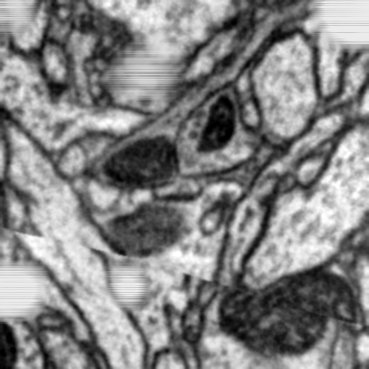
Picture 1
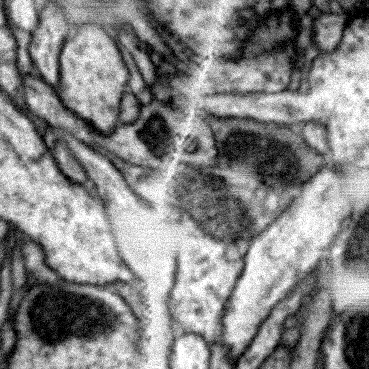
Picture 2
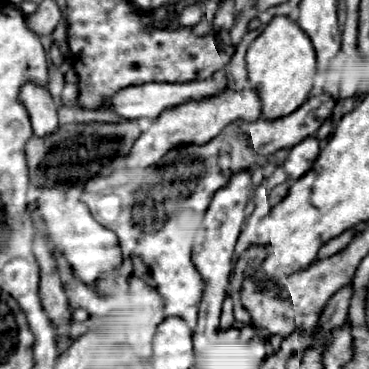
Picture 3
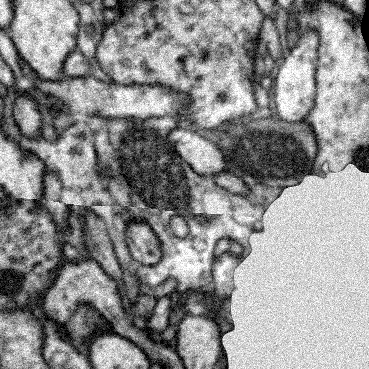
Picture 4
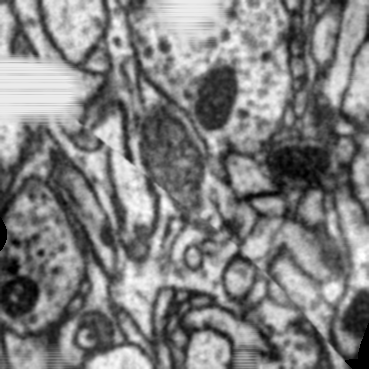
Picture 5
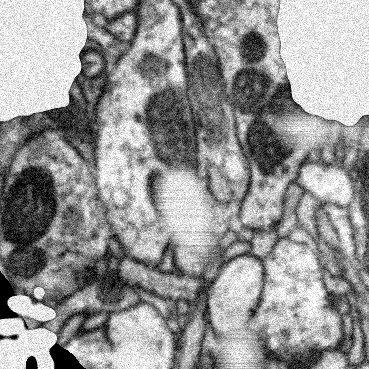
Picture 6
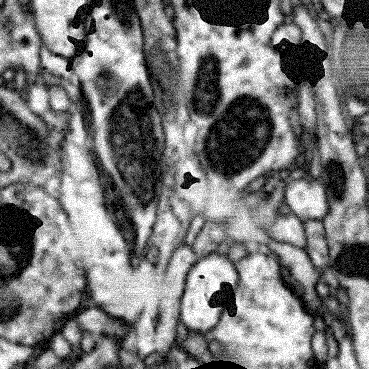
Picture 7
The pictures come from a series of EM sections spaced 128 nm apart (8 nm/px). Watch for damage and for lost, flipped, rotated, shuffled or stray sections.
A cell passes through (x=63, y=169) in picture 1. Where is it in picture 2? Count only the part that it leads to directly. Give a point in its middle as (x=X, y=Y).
(x=316, y=136)

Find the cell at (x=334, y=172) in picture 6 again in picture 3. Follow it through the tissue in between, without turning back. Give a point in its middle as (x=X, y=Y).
(x=195, y=122)

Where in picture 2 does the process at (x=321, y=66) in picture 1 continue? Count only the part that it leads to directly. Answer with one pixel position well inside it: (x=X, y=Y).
(x=47, y=41)

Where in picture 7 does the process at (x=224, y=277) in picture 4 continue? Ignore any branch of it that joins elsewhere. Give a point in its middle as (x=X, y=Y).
(x=234, y=83)

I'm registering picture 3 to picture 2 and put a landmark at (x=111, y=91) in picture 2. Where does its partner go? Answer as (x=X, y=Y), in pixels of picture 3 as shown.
(x=259, y=97)

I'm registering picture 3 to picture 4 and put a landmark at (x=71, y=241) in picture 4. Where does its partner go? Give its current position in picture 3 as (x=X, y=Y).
(x=297, y=263)

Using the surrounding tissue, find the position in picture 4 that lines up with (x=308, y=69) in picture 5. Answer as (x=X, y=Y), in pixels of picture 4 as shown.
(x=277, y=56)

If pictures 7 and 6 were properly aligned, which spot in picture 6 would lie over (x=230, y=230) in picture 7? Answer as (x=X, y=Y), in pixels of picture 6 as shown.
(x=265, y=219)

